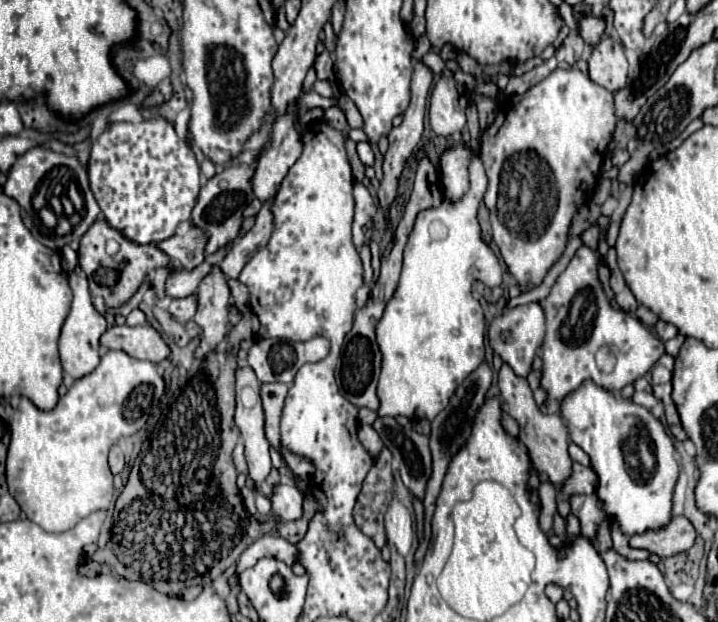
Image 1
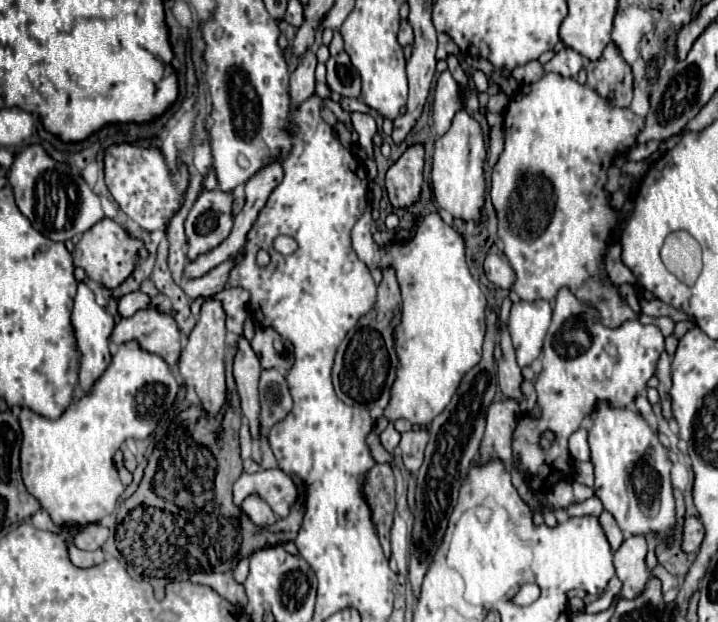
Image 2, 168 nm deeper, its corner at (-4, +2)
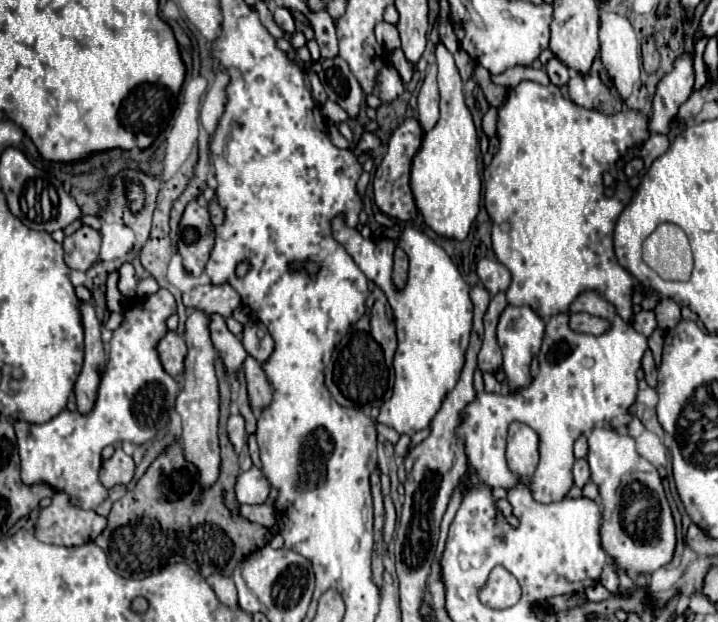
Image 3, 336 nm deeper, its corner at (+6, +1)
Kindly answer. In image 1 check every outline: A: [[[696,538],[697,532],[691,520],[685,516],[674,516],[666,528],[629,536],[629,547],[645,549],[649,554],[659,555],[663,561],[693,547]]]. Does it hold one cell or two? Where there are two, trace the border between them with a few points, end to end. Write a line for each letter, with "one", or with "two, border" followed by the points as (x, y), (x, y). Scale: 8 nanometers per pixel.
A: one

